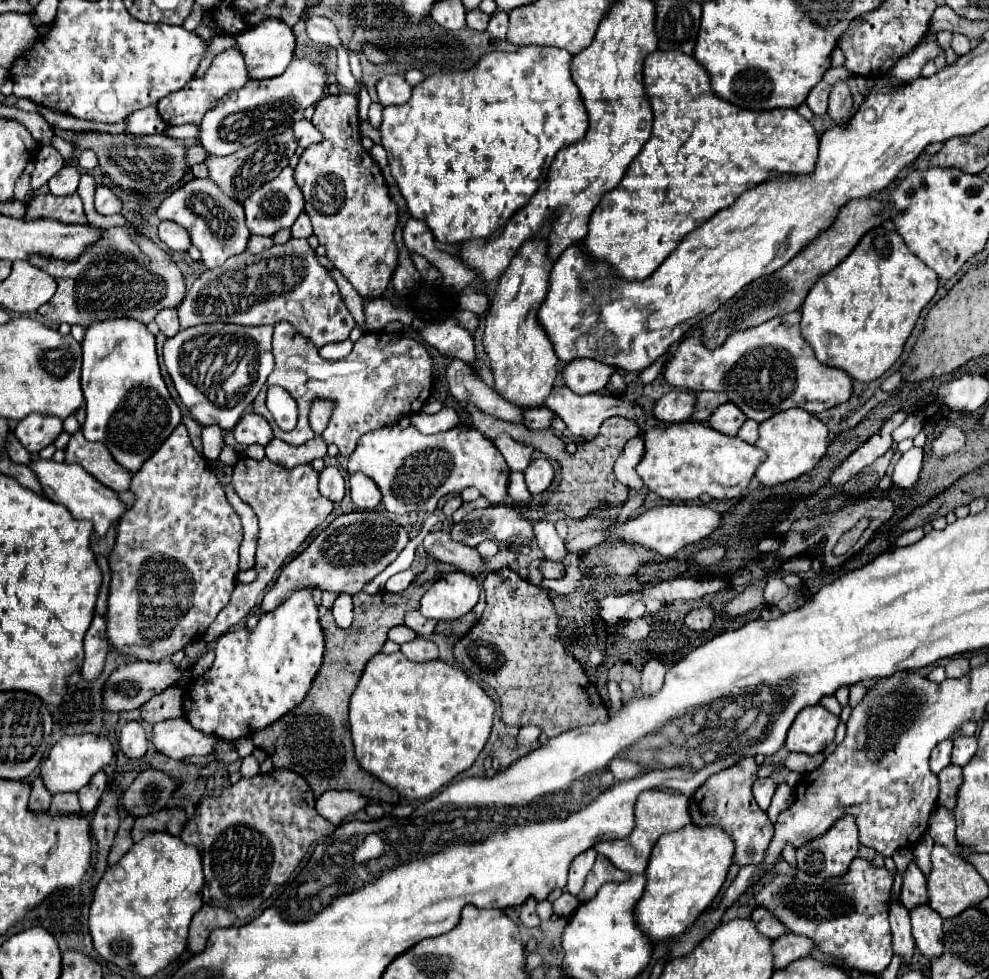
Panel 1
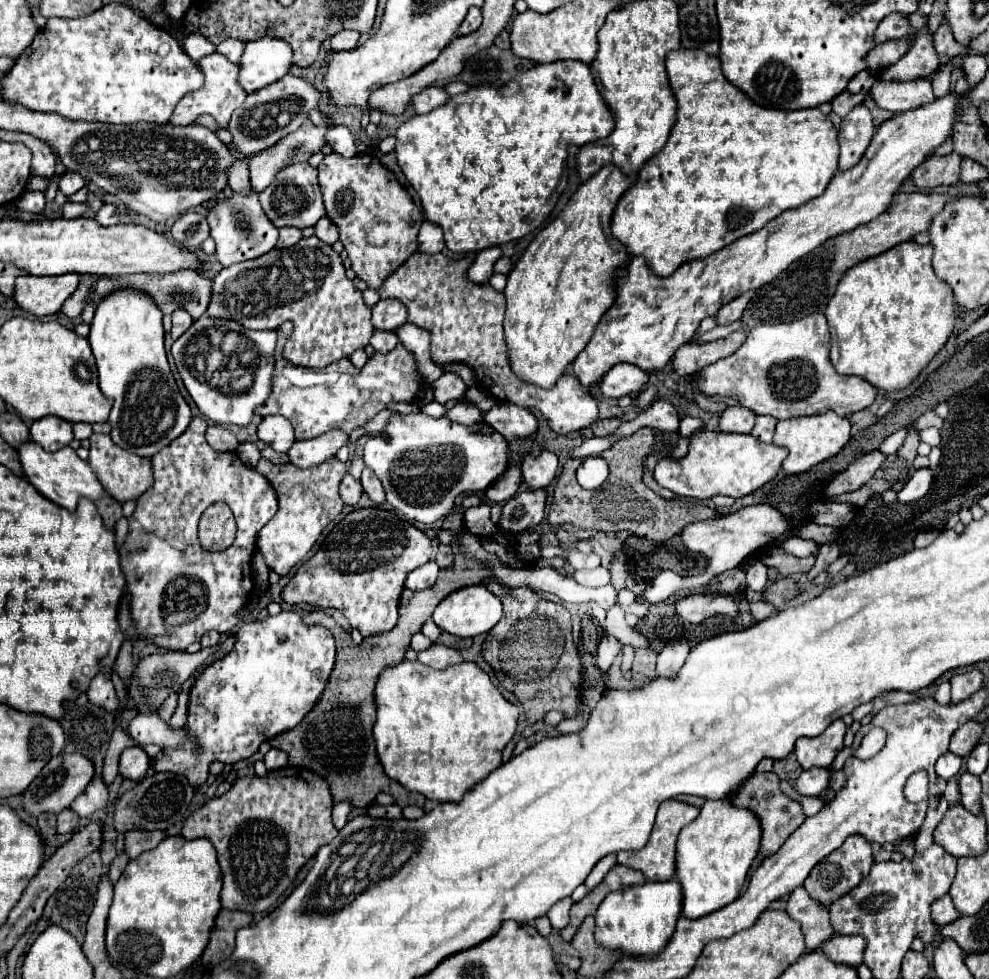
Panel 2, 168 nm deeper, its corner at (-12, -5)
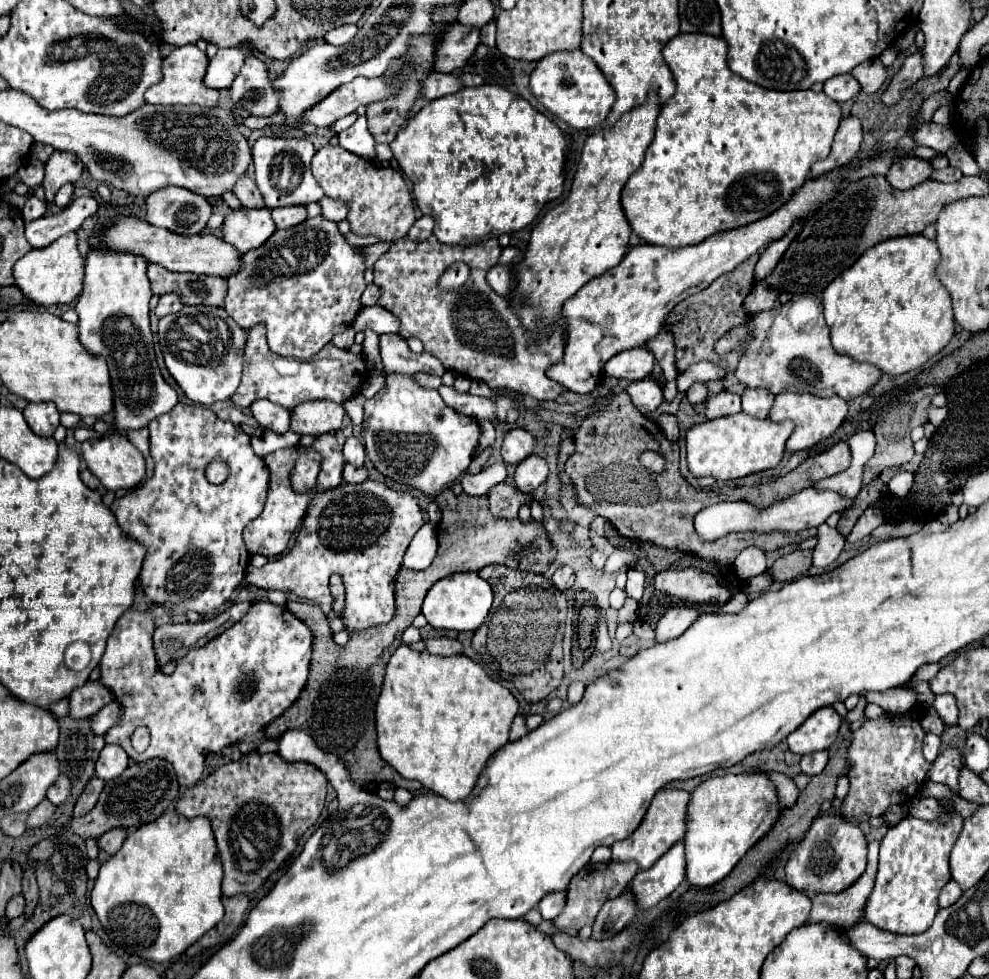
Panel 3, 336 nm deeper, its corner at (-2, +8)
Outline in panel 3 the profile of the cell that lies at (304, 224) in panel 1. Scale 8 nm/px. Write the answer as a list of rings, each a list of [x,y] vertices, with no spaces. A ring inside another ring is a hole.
[[[322,197],[320,199],[320,215],[330,219],[330,221],[342,221],[346,217],[346,207],[342,205],[342,201],[336,201],[336,199],[330,199],[330,197]]]

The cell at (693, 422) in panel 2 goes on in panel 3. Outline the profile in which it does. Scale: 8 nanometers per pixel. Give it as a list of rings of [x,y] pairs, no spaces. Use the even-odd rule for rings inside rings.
[[[694,383],[688,391],[686,391],[686,397],[688,397],[688,403],[690,405],[698,405],[706,399],[706,383]]]

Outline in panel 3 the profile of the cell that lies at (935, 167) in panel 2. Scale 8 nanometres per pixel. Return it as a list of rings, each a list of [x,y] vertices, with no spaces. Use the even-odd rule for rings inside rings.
[[[906,157],[900,159],[898,163],[894,163],[886,175],[886,179],[890,181],[890,185],[894,189],[912,189],[914,185],[930,179],[934,167],[928,159],[920,159],[920,157]]]

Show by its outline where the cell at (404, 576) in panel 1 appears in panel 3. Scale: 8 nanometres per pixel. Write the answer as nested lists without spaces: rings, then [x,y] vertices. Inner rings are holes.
[[[428,521],[420,531],[414,535],[410,547],[406,549],[402,565],[412,571],[424,571],[430,567],[432,559],[436,557],[438,549],[438,537],[436,537],[436,527]]]

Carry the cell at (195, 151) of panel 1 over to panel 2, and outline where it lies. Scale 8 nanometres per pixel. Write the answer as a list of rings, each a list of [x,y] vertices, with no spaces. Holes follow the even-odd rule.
[[[244,158],[236,160],[234,166],[228,170],[228,180],[230,180],[232,190],[238,194],[250,194],[252,192],[252,186],[248,180],[248,164]]]

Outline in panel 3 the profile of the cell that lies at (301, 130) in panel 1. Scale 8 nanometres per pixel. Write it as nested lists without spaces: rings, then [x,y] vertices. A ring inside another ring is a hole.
[[[360,115],[360,119],[356,119],[356,123],[352,127],[338,133],[338,143],[340,143],[340,147],[344,147],[346,151],[350,151],[354,155],[374,159],[374,137],[370,135],[370,131],[366,127],[364,115]]]

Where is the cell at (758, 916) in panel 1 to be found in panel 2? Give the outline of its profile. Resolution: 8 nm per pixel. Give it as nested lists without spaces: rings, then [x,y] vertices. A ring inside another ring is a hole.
[[[796,888],[792,892],[786,912],[802,924],[808,950],[816,950],[822,946],[822,942],[832,938],[834,928],[830,926],[830,914],[826,914],[826,906],[812,900],[804,888]]]

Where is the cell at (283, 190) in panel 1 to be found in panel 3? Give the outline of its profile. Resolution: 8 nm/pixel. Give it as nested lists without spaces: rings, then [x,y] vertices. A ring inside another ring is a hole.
[[[260,137],[254,147],[254,167],[256,167],[256,185],[264,197],[268,209],[288,207],[288,205],[306,205],[312,201],[320,201],[324,197],[320,185],[312,177],[310,161],[316,149],[308,139],[276,139],[276,137]]]

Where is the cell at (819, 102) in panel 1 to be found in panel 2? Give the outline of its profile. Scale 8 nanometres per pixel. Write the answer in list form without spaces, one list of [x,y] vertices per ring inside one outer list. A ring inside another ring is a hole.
[[[842,92],[838,94],[834,100],[832,100],[832,110],[838,114],[838,116],[846,116],[854,106],[860,106],[864,104],[864,100],[868,98],[870,92],[864,92],[864,94],[852,94],[852,92]]]

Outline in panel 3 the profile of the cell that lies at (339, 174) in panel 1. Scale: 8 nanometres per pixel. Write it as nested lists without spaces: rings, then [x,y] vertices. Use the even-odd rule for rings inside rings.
[[[324,145],[312,159],[312,173],[330,199],[340,199],[348,205],[346,219],[350,221],[354,235],[372,235],[378,237],[378,241],[398,241],[406,237],[408,229],[416,221],[410,191],[402,175],[392,167],[380,167],[338,145]]]

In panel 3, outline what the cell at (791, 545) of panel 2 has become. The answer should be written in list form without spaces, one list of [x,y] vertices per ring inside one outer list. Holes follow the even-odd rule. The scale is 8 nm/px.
[[[822,523],[818,527],[818,567],[828,567],[830,563],[836,561],[840,551],[844,549],[844,535],[840,535],[834,527],[828,527]]]

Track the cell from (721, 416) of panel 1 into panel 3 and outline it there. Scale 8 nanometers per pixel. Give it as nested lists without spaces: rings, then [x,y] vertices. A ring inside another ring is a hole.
[[[720,391],[718,395],[714,395],[706,401],[708,419],[718,419],[718,417],[736,415],[736,413],[740,413],[740,395],[736,395],[736,393]]]

